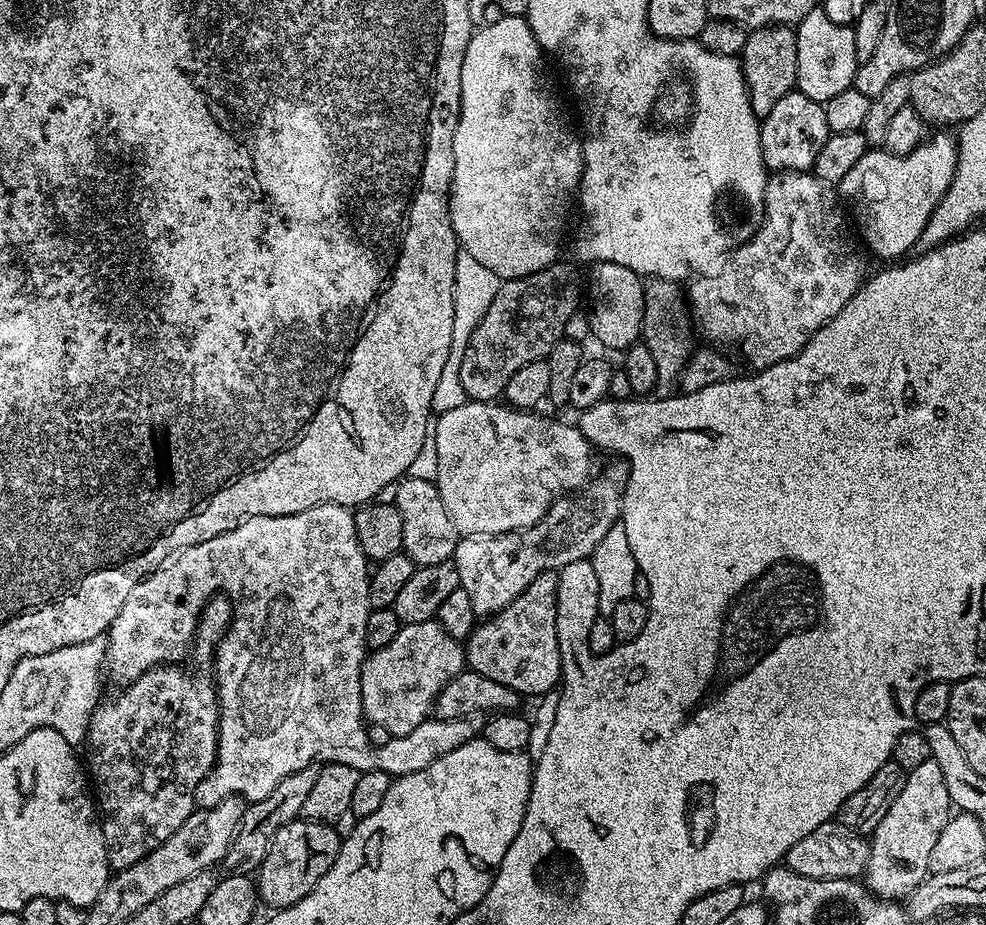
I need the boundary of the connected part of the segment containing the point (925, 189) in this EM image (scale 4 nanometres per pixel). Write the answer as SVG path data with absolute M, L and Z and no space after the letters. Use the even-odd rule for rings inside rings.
M947 131L937 132L940 133L933 140L925 139L918 147L904 156L895 156L887 150L869 150L862 158L858 158L858 162L854 162L854 170L850 170L848 180L854 187L860 188L865 202L868 203L868 216L872 219L868 224L868 248L874 255L881 256L884 262L895 261L911 253L912 247L917 247L930 214L940 205L940 199L947 194L950 182L954 178L957 141L953 137L951 140L944 133Z

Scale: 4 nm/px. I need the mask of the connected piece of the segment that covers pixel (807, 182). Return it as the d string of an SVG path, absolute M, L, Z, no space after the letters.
M777 171L775 174L768 176L768 185L764 187L764 220L760 223L757 232L753 232L749 240L743 241L739 246L731 249L732 257L724 264L721 272L716 272L713 276L709 274L701 275L699 278L693 279L687 285L686 300L692 303L692 312L690 308L690 316L698 327L704 331L705 341L715 342L717 345L726 346L724 344L740 344L740 352L746 359L752 360L753 369L759 370L768 368L772 364L777 364L783 360L789 360L791 356L797 356L804 347L810 342L810 338L817 332L823 324L829 324L831 320L837 316L842 310L842 306L846 306L848 299L852 297L856 291L860 289L862 281L865 279L866 271L860 265L860 252L856 249L856 240L848 233L848 224L844 221L844 212L840 209L840 200L836 197L837 189L833 185L822 182L811 171L807 172L782 172Z

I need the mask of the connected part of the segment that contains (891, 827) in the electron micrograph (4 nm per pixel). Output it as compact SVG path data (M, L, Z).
M927 760L922 766L907 769L896 797L890 802L882 822L870 833L866 887L882 900L899 901L930 874L930 854L938 834L953 815L954 805L942 779L938 762Z

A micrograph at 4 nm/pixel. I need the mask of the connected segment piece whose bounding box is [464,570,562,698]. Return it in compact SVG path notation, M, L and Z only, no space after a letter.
M555 571L542 572L505 608L481 619L469 633L464 644L467 667L486 678L505 681L508 687L525 697L536 698L547 693L550 685L542 677L532 675L536 672L536 663L539 660L545 660L552 672L559 673L562 668L559 660L558 634L555 632L556 584Z

